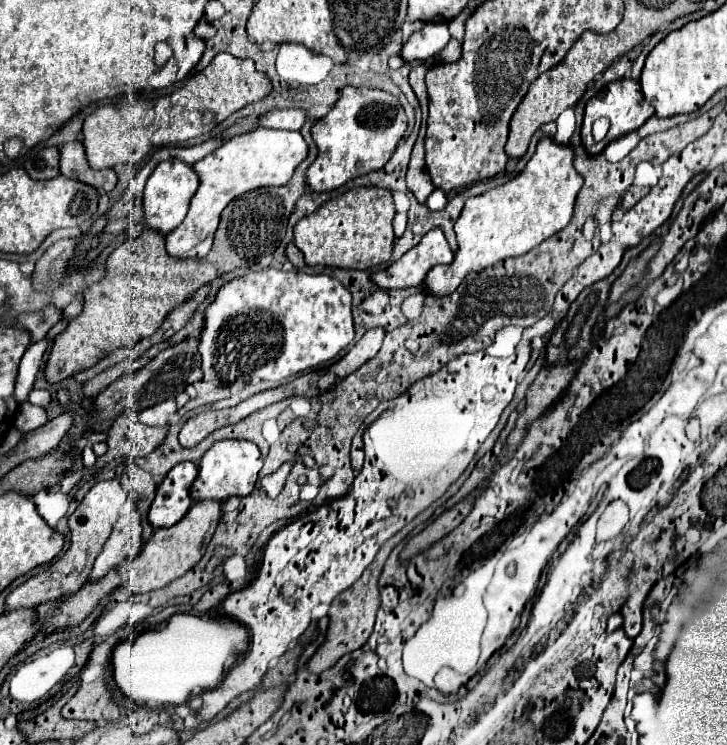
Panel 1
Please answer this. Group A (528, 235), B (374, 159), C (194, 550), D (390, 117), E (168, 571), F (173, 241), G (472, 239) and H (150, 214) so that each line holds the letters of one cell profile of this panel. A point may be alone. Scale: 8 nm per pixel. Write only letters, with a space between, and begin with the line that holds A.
A G
B D
C E
F
H

